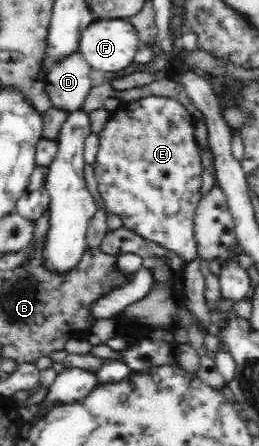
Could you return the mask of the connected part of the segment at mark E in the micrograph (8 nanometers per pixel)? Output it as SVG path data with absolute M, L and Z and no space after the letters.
M146 97L142 101L132 101L130 103L121 102L119 108L112 111L111 116L105 123L104 128L98 136L98 151L95 156L95 161L92 163L95 169L95 178L98 182L98 191L103 200L104 206L110 213L118 215L122 220L123 227L131 229L136 234L148 241L157 243L164 249L174 251L180 258L192 262L198 255L197 253L197 241L195 235L193 234L193 219L196 215L196 210L202 197L202 164L200 164L200 149L195 138L194 133L194 117L174 99L166 99L166 97Z

